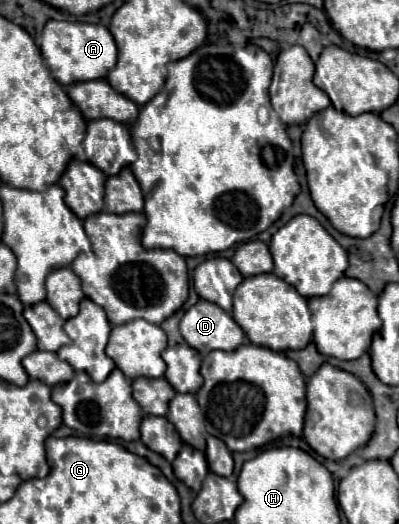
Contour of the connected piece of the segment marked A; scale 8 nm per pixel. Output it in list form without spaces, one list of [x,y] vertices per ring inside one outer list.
[[[49,20],[43,28],[41,54],[53,78],[61,86],[71,86],[73,82],[87,82],[93,78],[105,78],[109,70],[117,64],[115,38],[103,24]]]

